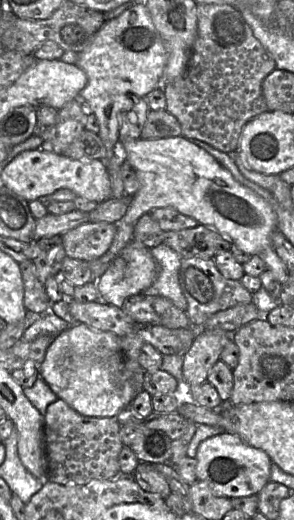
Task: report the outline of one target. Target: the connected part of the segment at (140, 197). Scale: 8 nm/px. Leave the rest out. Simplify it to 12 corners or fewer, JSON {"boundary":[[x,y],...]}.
{"boundary":[[183,136],[122,140],[139,189],[90,282],[171,207],[251,256],[271,205]]}

